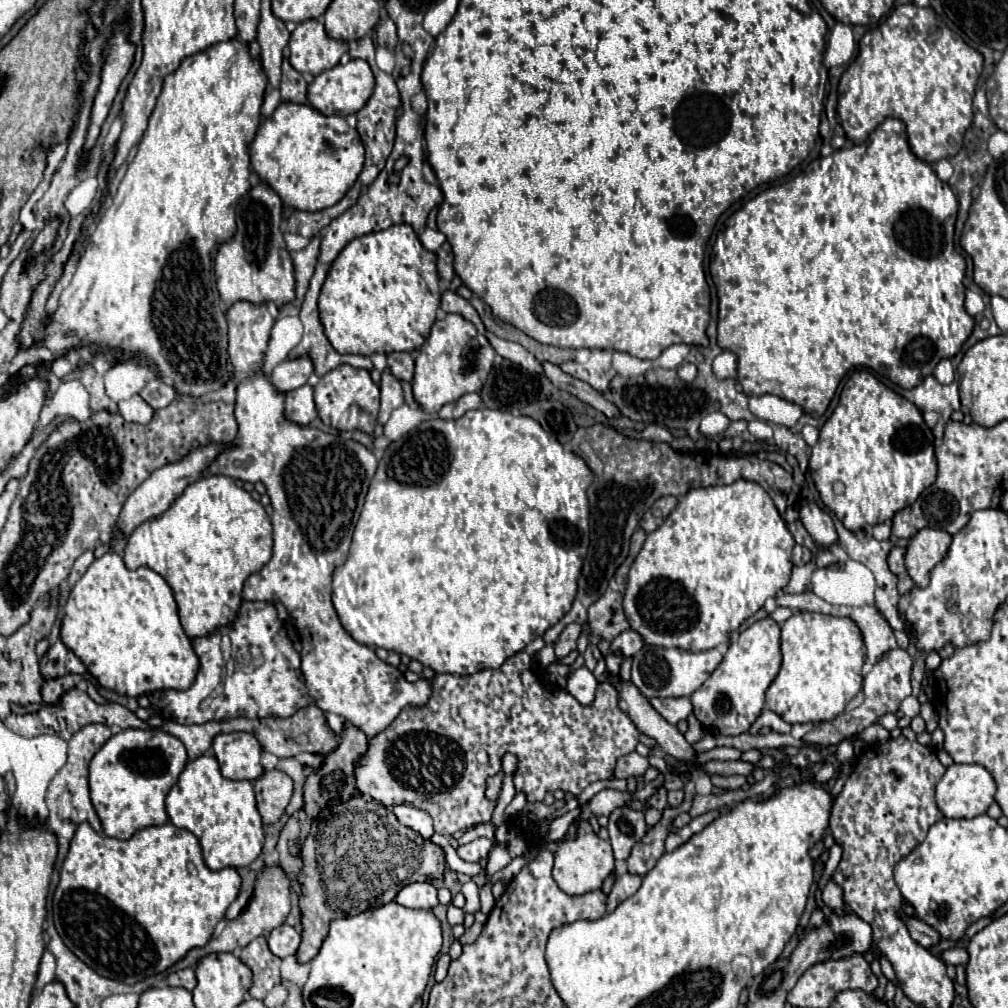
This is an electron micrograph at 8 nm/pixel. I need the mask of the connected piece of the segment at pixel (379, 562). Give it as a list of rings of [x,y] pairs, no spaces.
[[[478,408],[468,410],[458,420],[434,418],[422,422],[418,428],[410,430],[406,436],[386,448],[368,488],[360,520],[354,528],[348,558],[332,574],[332,602],[344,630],[360,644],[406,654],[408,658],[418,660],[422,666],[432,668],[436,674],[462,676],[476,674],[486,668],[500,668],[506,658],[524,650],[528,642],[540,638],[572,606],[578,590],[576,580],[588,550],[590,512],[586,490],[590,484],[592,472],[586,462],[574,452],[566,450],[552,434],[548,434],[536,420],[528,416],[512,416],[510,412],[502,410]]]

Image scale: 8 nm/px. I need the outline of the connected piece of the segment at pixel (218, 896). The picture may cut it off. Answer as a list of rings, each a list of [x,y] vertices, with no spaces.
[[[88,822],[80,824],[70,852],[62,864],[60,882],[54,892],[54,924],[64,944],[100,976],[136,984],[176,964],[188,950],[204,946],[226,908],[236,900],[240,876],[234,868],[212,872],[200,854],[198,838],[182,828],[168,824],[138,830],[128,840],[108,838],[92,830]]]

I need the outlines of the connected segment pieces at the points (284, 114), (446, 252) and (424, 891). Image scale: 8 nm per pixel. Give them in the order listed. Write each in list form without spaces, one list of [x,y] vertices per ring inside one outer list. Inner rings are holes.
[[[282,102],[260,126],[250,144],[252,168],[286,206],[318,212],[336,204],[356,182],[364,164],[364,146],[344,118],[328,118],[308,104]]]
[[[444,242],[444,244],[440,246],[440,250],[436,252],[436,256],[438,256],[438,272],[440,272],[440,276],[446,278],[446,280],[450,282],[452,276],[454,276],[454,268],[452,268],[454,256],[452,256],[452,248],[450,248],[450,244]]]
[[[430,882],[408,884],[398,892],[396,902],[414,910],[432,910],[434,906],[438,906],[436,888]]]

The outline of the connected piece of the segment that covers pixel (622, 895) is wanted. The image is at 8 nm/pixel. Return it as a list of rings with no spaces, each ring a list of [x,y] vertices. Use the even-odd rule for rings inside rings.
[[[630,872],[618,876],[612,892],[608,894],[608,912],[612,912],[620,902],[630,898],[640,888],[640,884],[642,884],[642,876],[636,876],[636,874],[630,874]]]

